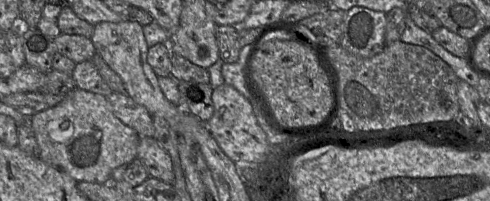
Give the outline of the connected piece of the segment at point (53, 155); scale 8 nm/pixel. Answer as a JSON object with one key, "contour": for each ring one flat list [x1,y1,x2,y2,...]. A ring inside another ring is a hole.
{"contour":[[77,87,68,92,56,106,33,115,30,118,30,126,40,149,40,159,66,172,77,182,111,183,113,170,137,157,141,138,133,128,114,115,106,96]]}

